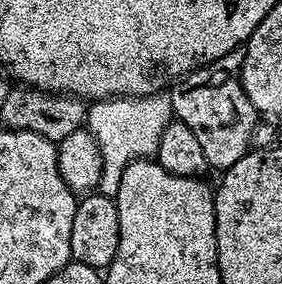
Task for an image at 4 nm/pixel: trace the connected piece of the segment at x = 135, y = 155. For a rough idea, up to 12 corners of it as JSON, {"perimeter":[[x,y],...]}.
{"perimeter":[[167,93],[93,101],[86,129],[101,153],[99,193],[151,159],[174,120]]}

